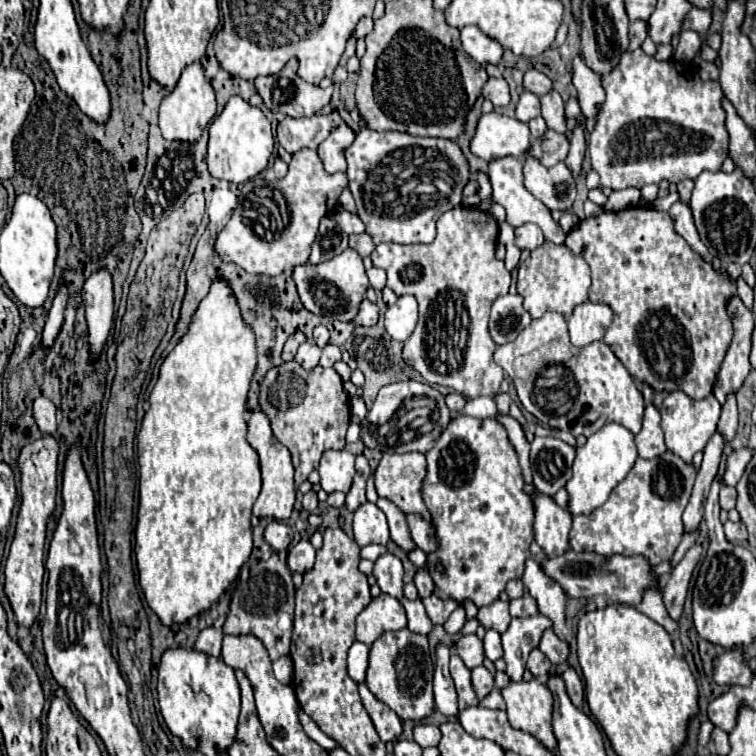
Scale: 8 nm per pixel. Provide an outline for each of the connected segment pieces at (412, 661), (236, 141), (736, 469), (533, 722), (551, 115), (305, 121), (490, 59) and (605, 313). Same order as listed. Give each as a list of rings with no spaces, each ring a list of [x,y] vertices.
[[[410,629],[386,631],[370,647],[366,685],[376,695],[378,701],[386,703],[404,721],[406,719],[420,721],[432,715],[434,711],[432,675],[434,675],[434,663],[430,657],[426,635],[412,633]]]
[[[234,95],[228,99],[224,111],[218,117],[214,117],[210,125],[206,163],[212,177],[240,185],[266,169],[272,149],[274,137],[266,115],[258,107],[252,107],[248,101],[244,101],[240,95]]]
[[[738,449],[732,451],[726,457],[726,467],[724,467],[724,485],[736,485],[746,469],[746,465],[750,463],[752,453],[748,449]]]
[[[538,679],[510,683],[506,689],[502,689],[502,695],[508,707],[510,725],[514,729],[528,731],[548,749],[556,749],[558,743],[552,731],[554,697],[548,685]]]
[[[550,91],[546,93],[542,99],[542,117],[546,119],[548,127],[558,131],[558,133],[566,133],[566,115],[564,115],[564,101],[560,97],[560,93]]]
[[[318,113],[312,117],[286,117],[278,123],[278,141],[288,153],[296,153],[304,147],[318,149],[318,145],[330,135],[332,121],[328,113]]]
[[[472,25],[460,29],[460,39],[464,51],[480,65],[498,65],[504,55],[504,49],[502,45],[498,45],[498,41],[490,41],[490,37],[486,37],[480,29],[474,29]]]
[[[586,301],[578,305],[568,321],[570,339],[574,347],[586,347],[600,341],[612,323],[612,309],[608,305]]]

